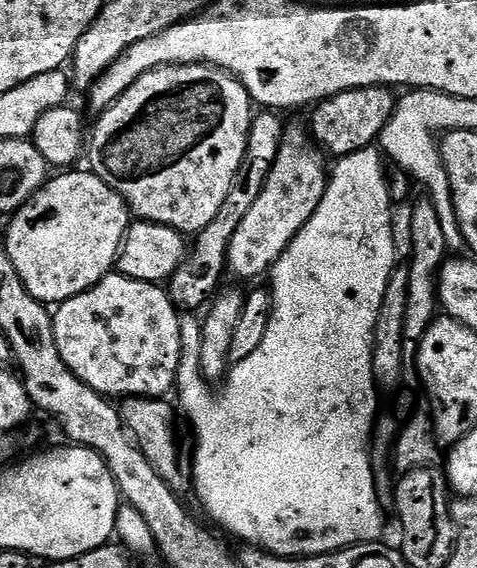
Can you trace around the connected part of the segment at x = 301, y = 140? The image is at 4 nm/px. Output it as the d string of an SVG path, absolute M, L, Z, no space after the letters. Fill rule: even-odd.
M288 125L283 132L277 160L267 179L261 196L257 196L253 208L249 208L245 220L241 220L237 232L227 249L227 270L235 278L247 282L268 273L285 252L291 241L305 228L305 224L317 212L327 191L329 170L323 167L324 155L310 133L299 126Z

